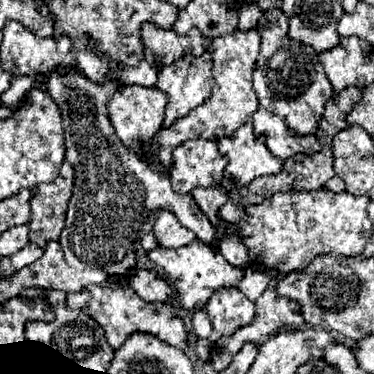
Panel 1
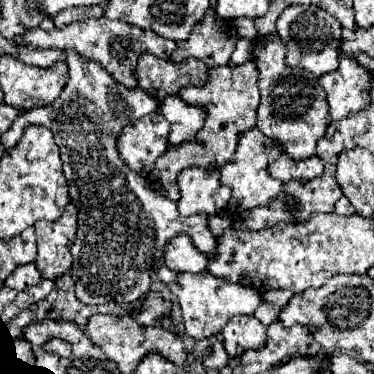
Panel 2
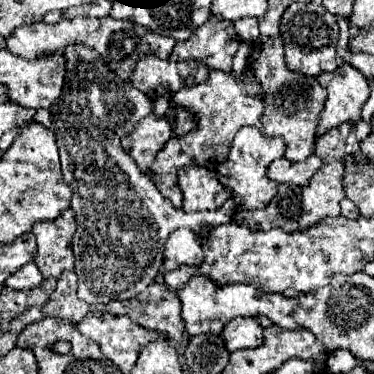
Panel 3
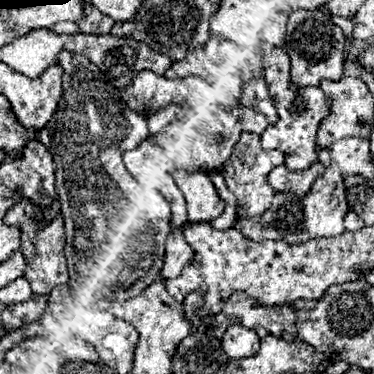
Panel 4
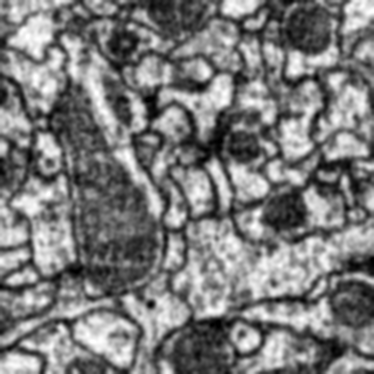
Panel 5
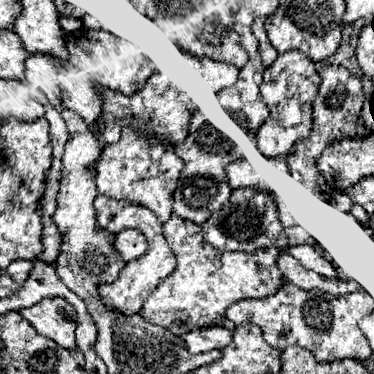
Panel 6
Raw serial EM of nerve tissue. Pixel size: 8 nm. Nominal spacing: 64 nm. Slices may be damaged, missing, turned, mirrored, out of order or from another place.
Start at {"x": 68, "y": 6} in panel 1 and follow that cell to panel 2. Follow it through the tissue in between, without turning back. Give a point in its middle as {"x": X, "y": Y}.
{"x": 117, "y": 46}

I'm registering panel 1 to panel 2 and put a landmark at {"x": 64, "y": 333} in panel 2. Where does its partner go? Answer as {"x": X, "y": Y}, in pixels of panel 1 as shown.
{"x": 52, "y": 298}

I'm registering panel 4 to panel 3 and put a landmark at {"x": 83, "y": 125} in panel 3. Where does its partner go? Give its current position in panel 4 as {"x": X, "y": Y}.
{"x": 78, "y": 141}

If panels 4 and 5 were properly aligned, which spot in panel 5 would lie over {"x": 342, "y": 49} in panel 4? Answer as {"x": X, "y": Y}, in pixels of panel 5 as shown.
{"x": 337, "y": 39}

